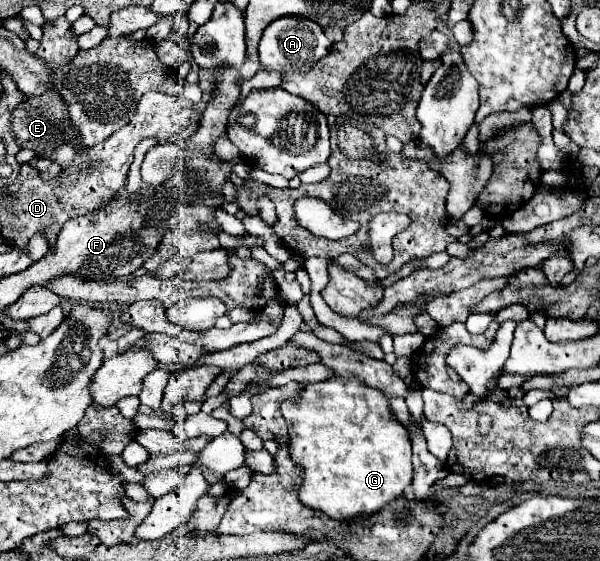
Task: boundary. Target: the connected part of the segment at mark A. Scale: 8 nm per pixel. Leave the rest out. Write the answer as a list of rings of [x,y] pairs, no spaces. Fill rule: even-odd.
[[[282,17],[264,29],[258,55],[264,69],[276,69],[282,73],[284,71],[310,71],[322,57],[330,53],[330,49],[332,49],[332,43],[326,39],[318,23],[312,23],[308,19],[298,19],[298,17]]]

